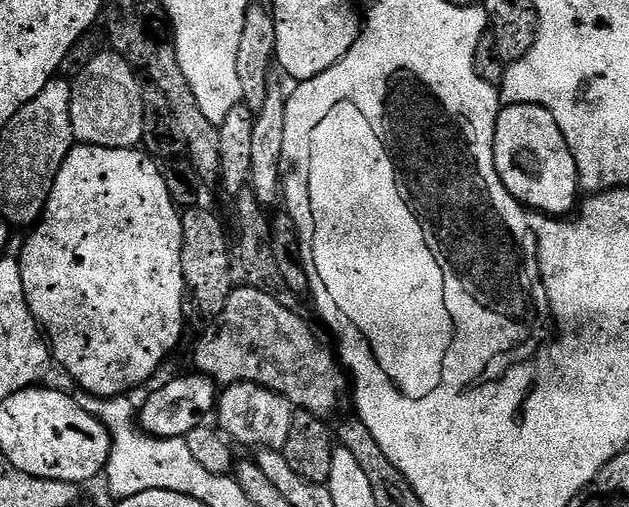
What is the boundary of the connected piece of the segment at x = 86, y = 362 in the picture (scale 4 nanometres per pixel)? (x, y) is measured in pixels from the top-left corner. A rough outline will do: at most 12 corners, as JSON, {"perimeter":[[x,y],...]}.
{"perimeter":[[76,144],[17,260],[95,396],[183,337],[183,219],[142,148]]}

